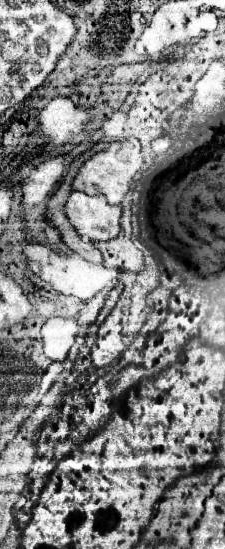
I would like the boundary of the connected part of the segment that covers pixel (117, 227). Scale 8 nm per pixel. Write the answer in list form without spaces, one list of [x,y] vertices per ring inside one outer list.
[[[73,192],[65,204],[65,212],[81,236],[93,242],[107,242],[121,232],[121,206],[111,206],[103,196]]]

